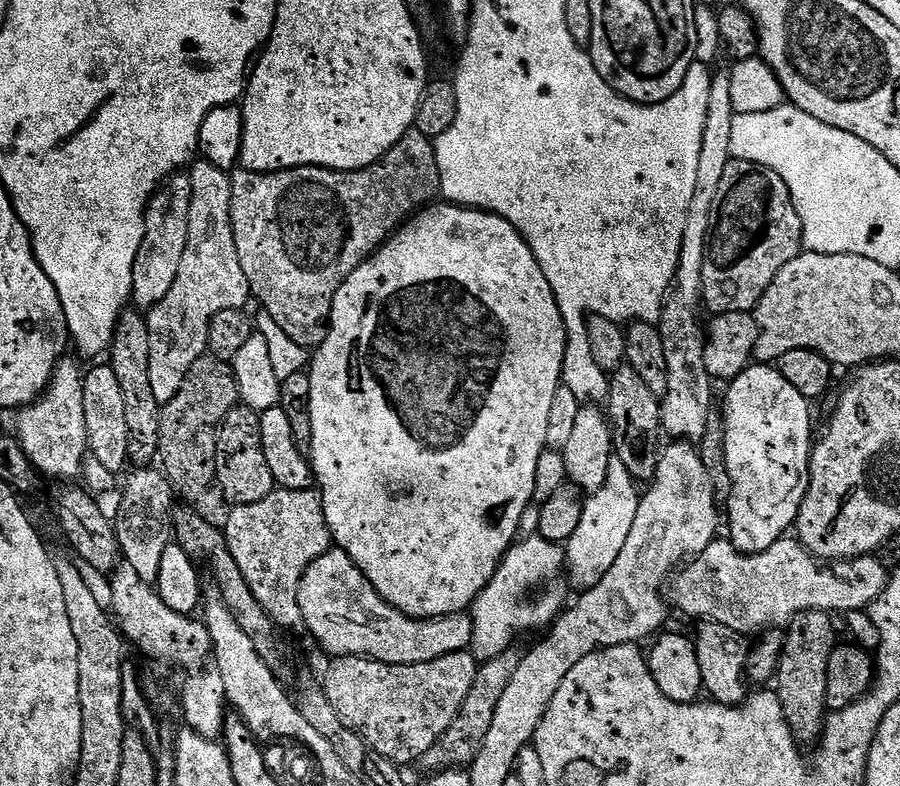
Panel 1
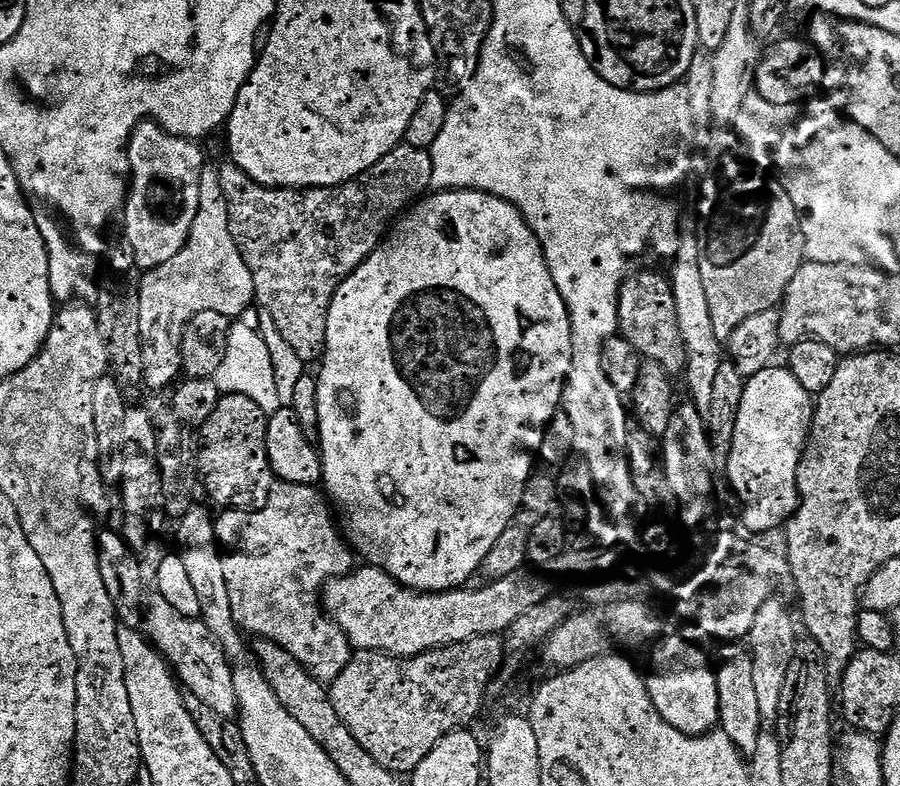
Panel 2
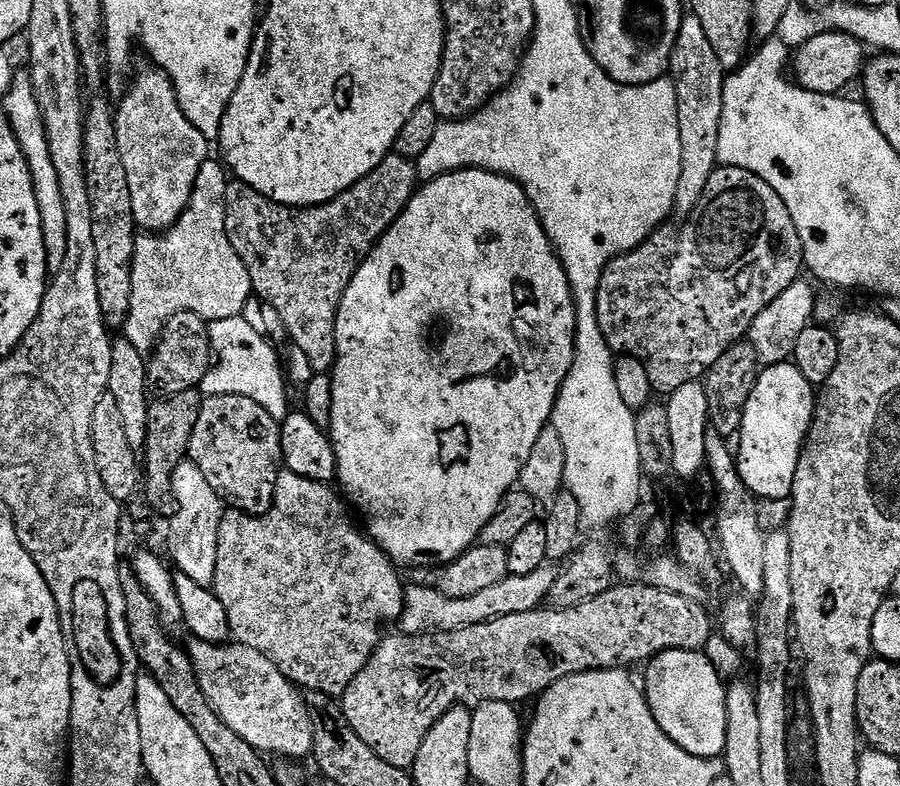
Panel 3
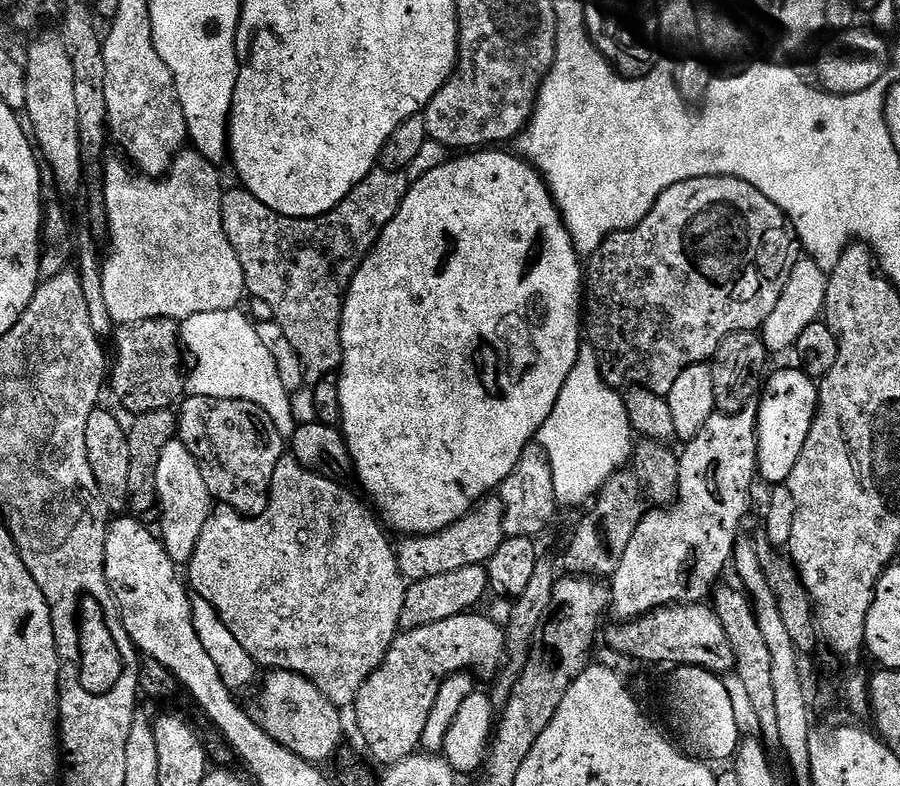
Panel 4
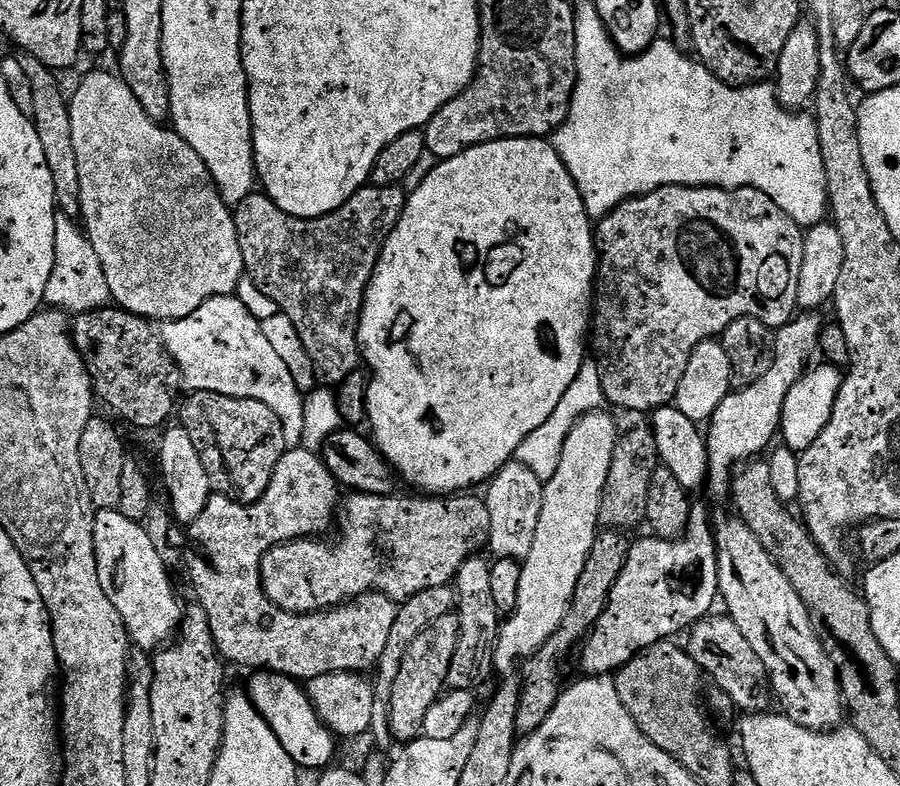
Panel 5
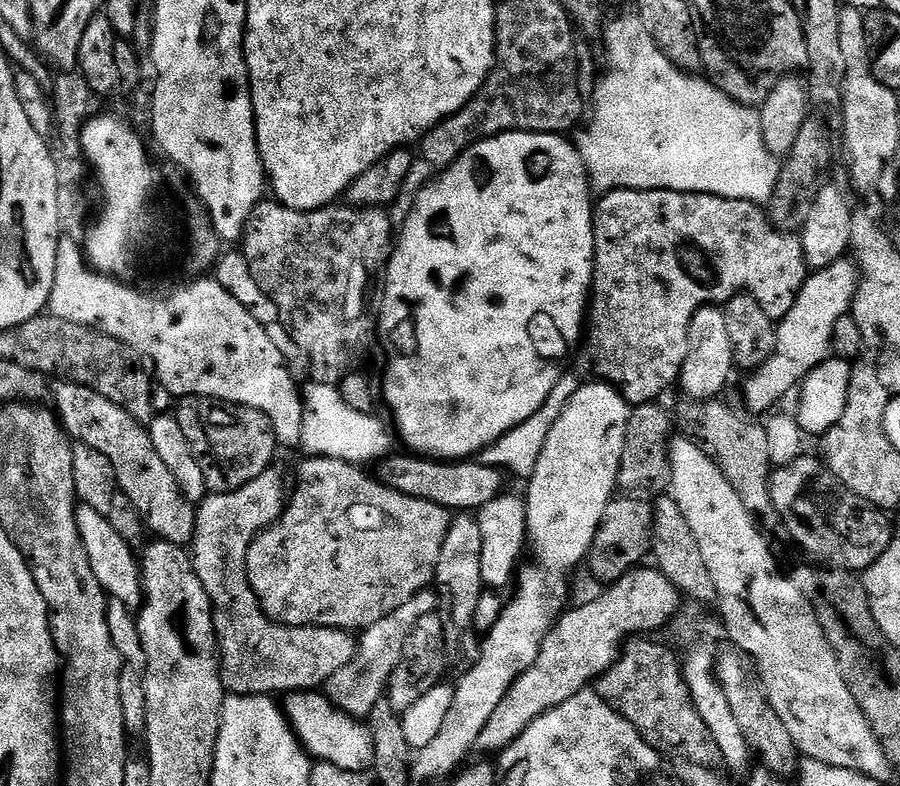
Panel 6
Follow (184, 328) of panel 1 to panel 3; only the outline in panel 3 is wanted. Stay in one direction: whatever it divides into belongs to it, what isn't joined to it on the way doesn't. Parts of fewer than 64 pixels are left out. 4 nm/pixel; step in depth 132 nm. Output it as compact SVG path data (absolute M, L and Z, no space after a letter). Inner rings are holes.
M208 159L198 170L194 194L176 225L163 233L162 238L137 239L132 263L134 291L130 293L130 314L122 329L123 339L129 340L134 350L151 353L159 345L170 318L179 312L193 312L206 321L215 322L240 316L248 299L253 299L250 274L242 258L238 258L238 250L230 246L230 238L226 234L226 190L229 183L227 167L219 159Z

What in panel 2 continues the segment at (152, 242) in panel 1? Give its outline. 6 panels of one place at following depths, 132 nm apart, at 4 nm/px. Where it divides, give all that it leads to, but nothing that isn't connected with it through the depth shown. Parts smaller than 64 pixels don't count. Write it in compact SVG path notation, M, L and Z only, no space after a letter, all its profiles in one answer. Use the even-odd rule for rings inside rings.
M152 120L141 122L133 130L128 140L130 183L128 199L124 201L122 209L122 220L124 216L123 239L134 254L137 268L147 270L162 266L162 262L170 262L170 258L174 258L174 254L178 254L178 250L186 246L190 230L194 226L194 218L198 218L202 170L206 166L204 152L200 147L197 141L170 134Z

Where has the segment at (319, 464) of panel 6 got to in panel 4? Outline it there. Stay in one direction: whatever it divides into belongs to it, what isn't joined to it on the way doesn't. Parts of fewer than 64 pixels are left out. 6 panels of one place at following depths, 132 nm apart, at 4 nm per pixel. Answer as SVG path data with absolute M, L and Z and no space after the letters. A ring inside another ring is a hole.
M485 498L462 519L440 532L431 532L429 536L405 535L401 544L398 544L400 570L404 573L405 581L413 582L429 576L449 574L450 571L462 570L463 567L475 564L487 565L506 539L505 511L503 499Z

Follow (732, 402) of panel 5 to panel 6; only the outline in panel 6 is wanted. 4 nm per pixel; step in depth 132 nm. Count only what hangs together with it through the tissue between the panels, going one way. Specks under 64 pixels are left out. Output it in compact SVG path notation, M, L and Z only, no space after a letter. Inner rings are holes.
M845 258L831 265L829 268L822 268L813 271L805 280L794 306L790 306L788 313L778 322L776 329L777 348L773 356L761 366L750 380L744 384L743 407L753 414L759 412L771 413L783 396L788 396L797 391L803 384L805 378L813 372L819 364L824 363L833 355L832 339L834 338L834 326L838 326L838 318L849 315L852 311L852 303L856 298L856 291L860 289L860 274L851 259Z

